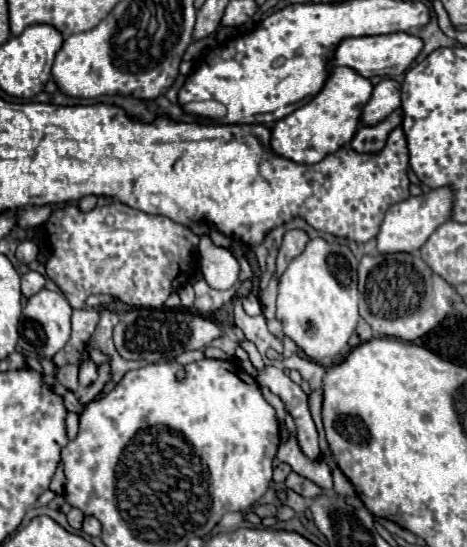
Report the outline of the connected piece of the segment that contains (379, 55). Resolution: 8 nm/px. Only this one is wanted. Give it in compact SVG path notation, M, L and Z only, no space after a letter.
M388 33L388 35L364 35L364 37L348 37L338 43L334 49L332 59L328 61L330 67L350 67L362 77L396 77L404 73L412 61L422 51L422 39L408 35L408 33Z

